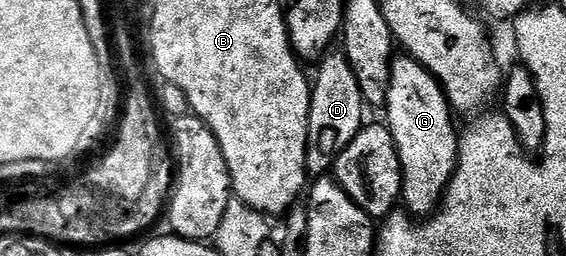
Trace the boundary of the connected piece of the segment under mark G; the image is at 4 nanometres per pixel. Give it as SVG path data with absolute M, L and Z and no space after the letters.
M404 53L393 58L390 93L386 104L386 126L392 132L402 169L402 203L413 216L427 217L439 207L444 190L456 172L460 154L458 130L452 124L454 112L444 96L439 80L417 59Z

